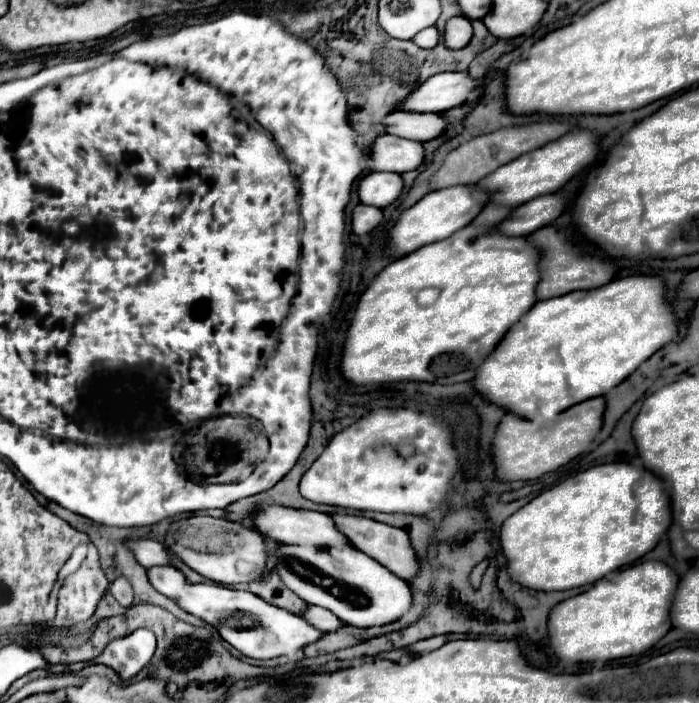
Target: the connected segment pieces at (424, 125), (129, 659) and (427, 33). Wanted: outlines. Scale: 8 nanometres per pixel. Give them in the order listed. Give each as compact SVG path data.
M393 111L387 115L387 133L403 139L429 141L447 131L447 121L437 113Z
M137 629L127 637L111 641L105 651L95 659L111 667L123 681L133 679L153 657L155 635L149 629Z
M427 27L427 29L419 31L419 35L415 35L411 41L415 45L423 47L423 49L431 49L431 47L435 47L439 43L439 33L437 33L435 27Z

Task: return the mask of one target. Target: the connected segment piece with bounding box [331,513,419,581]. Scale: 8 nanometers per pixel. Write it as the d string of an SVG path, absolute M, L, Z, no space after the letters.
M337 513L331 519L335 519L335 527L339 527L339 531L343 531L343 535L347 535L347 539L351 539L351 545L355 549L367 553L369 557L373 557L375 561L385 565L389 571L395 571L395 575L399 575L401 579L409 581L411 577L417 575L419 563L417 563L413 547L409 543L409 535L403 529L389 527L385 523L377 523L377 521L361 517L361 515L339 515Z

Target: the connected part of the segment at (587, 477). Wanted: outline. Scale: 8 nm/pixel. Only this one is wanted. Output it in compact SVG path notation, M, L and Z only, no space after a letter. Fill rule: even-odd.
M605 463L539 493L505 519L499 541L515 583L533 591L565 591L635 563L659 543L669 525L669 495L659 477L641 465Z

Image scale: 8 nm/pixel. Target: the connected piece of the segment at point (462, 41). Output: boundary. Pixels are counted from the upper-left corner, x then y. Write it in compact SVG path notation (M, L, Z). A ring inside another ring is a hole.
M457 15L447 21L445 33L443 33L443 43L449 49L463 49L471 41L471 35L473 35L471 21L463 15Z

